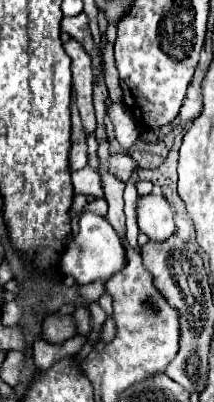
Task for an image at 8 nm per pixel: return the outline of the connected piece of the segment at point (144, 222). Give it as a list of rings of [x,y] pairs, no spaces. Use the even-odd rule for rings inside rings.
[[[146,195],[138,201],[138,225],[150,241],[166,241],[176,233],[172,205],[158,195]]]

